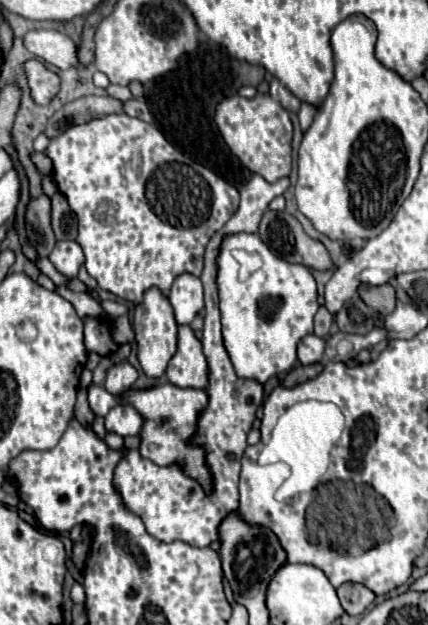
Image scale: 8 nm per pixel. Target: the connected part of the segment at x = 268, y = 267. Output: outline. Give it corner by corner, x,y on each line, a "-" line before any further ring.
234,233
230,237
222,237
222,249
218,249
216,265
222,337
238,377
266,383
270,377
290,371
296,363
296,345
304,335
312,333
312,317
318,311
316,281
310,269
306,269
304,265
292,265
284,259
278,259
264,245
258,233

